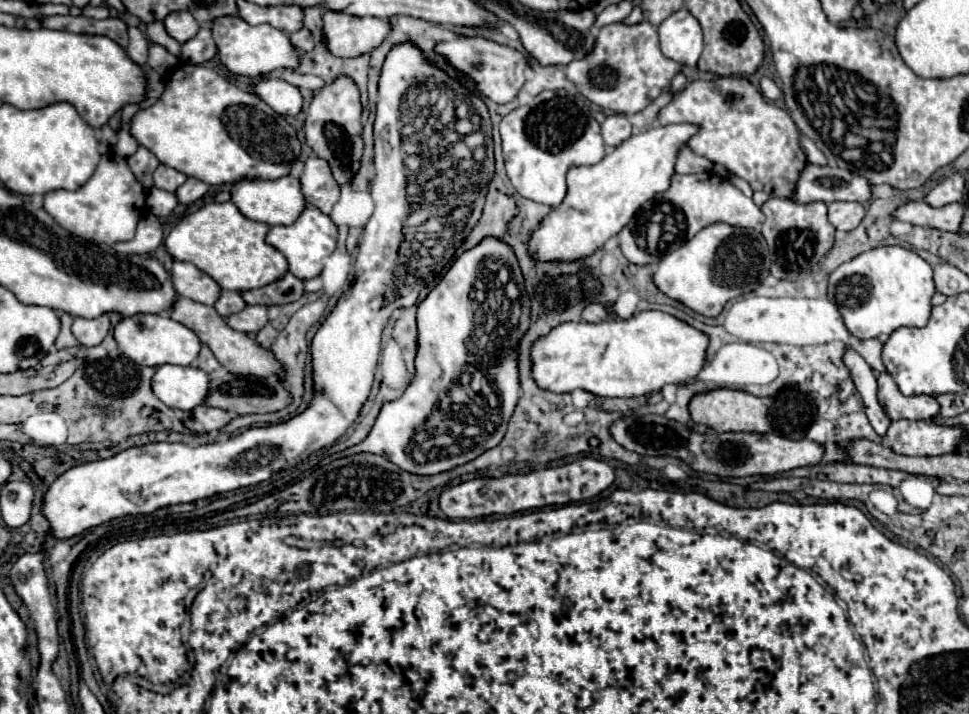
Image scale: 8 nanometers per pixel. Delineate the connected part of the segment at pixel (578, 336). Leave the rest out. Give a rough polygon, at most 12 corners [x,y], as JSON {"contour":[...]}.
{"contour":[[663,311],[569,321],[533,343],[555,393],[697,379],[709,337]]}

